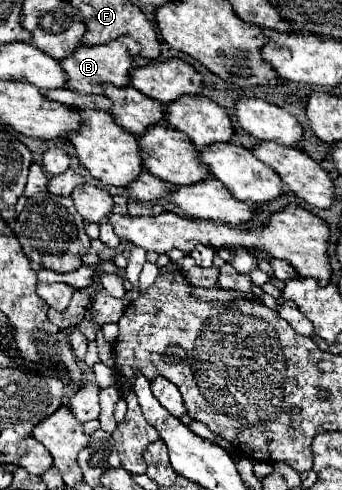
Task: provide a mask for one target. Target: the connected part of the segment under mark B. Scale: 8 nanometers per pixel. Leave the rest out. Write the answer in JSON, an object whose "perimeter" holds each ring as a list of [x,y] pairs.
{"perimeter":[[[111,41],[105,45],[95,45],[95,47],[79,45],[69,57],[61,59],[59,63],[61,63],[63,71],[67,73],[67,89],[77,91],[81,95],[87,95],[87,93],[99,93],[101,95],[103,83],[111,83],[117,87],[129,85],[129,69],[133,67],[133,59],[127,53],[127,47],[117,43],[117,41]]]}

